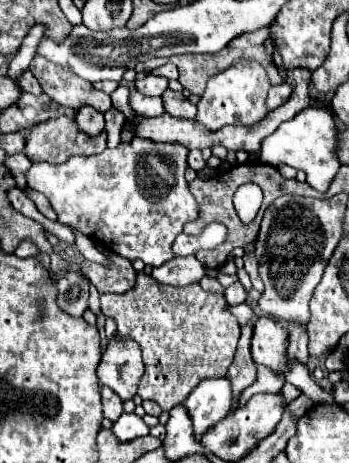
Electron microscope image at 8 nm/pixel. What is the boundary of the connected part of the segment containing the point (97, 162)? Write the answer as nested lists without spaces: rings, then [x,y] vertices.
[[[134,137],[130,143],[120,143],[116,149],[106,149],[104,153],[92,157],[70,157],[62,165],[34,163],[26,171],[26,181],[30,189],[48,197],[58,215],[58,223],[88,235],[112,253],[126,259],[142,259],[150,267],[160,267],[162,263],[174,259],[172,243],[176,235],[182,233],[182,227],[198,217],[198,203],[184,179],[188,169],[186,157],[188,149],[178,143],[154,143]]]

